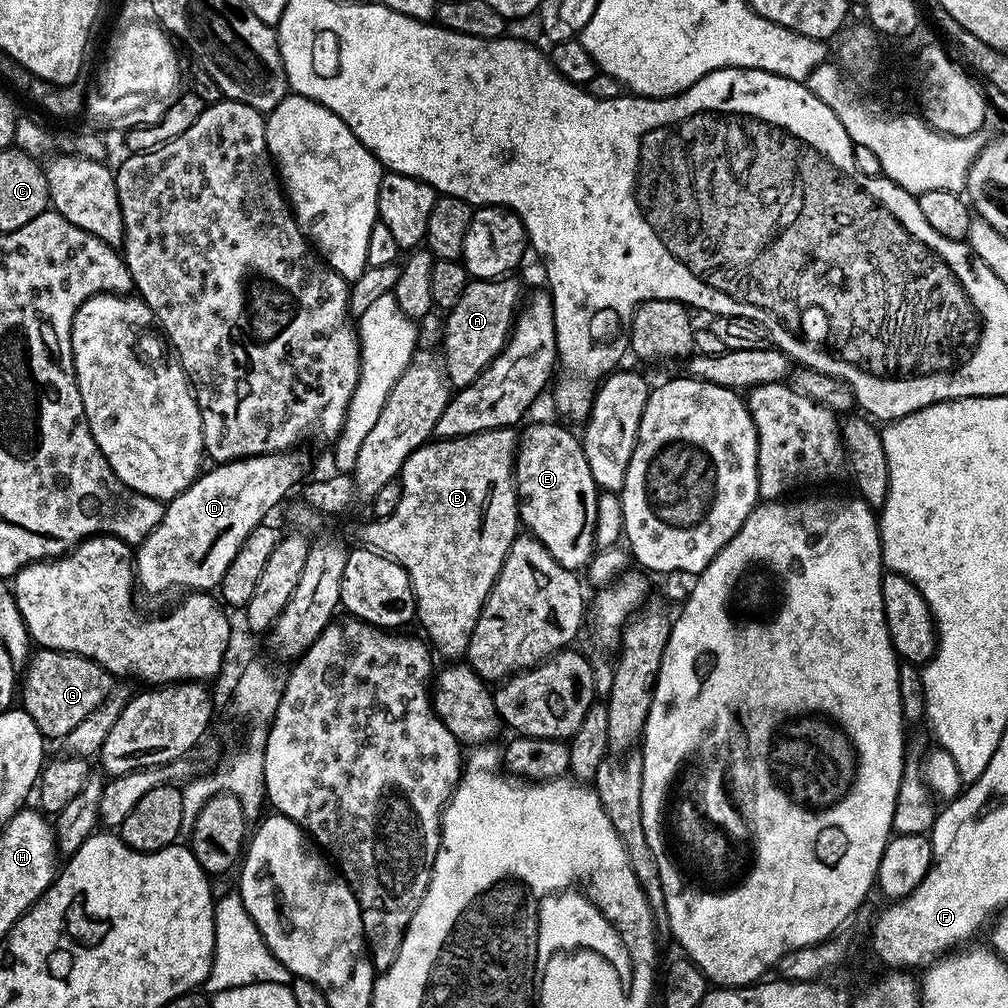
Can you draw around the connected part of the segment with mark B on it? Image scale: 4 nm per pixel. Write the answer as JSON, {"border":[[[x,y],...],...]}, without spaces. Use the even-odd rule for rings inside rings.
{"border":[[[491,428],[473,436],[453,440],[436,438],[423,444],[402,466],[398,477],[400,497],[394,514],[384,520],[373,519],[372,524],[360,528],[361,545],[389,556],[406,570],[416,596],[415,619],[424,627],[423,635],[435,655],[445,656],[448,662],[459,661],[467,653],[480,612],[518,535],[514,479],[517,443],[518,436],[512,428]]]}

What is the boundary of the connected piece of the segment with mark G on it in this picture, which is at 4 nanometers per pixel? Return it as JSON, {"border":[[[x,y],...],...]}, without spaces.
{"border":[[[40,648],[33,651],[23,669],[18,700],[30,718],[34,718],[45,738],[62,738],[70,734],[78,722],[83,722],[89,714],[94,714],[94,710],[104,705],[113,687],[112,673],[90,658],[79,656],[77,652],[55,652],[53,648]]]}

